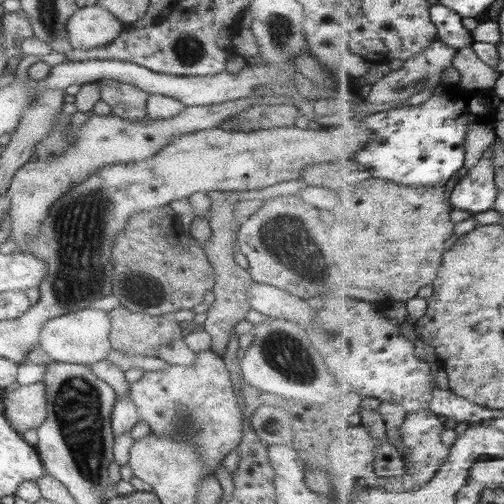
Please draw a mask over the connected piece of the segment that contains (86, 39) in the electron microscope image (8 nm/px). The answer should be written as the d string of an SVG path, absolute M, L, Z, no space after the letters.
M85 5L71 14L65 22L67 41L75 48L97 48L113 42L121 32L123 23L107 9L97 5Z

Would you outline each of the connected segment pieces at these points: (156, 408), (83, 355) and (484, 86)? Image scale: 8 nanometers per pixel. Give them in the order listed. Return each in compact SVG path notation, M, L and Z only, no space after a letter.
M210 350L196 354L195 362L189 366L169 365L165 369L145 371L129 388L139 420L149 426L151 433L185 442L213 474L226 453L233 451L241 441L242 414L223 358Z
M85 308L76 312L49 318L39 331L39 348L51 361L89 365L102 360L111 350L109 342L108 312Z
M471 46L457 52L452 66L460 76L457 86L471 91L493 89L501 75L491 66L487 66Z

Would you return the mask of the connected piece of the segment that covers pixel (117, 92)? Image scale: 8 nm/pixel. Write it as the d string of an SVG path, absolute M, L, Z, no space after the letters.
M101 79L97 82L100 99L111 107L113 115L132 122L146 115L145 102L149 96L148 92L133 84L125 84L111 79Z

